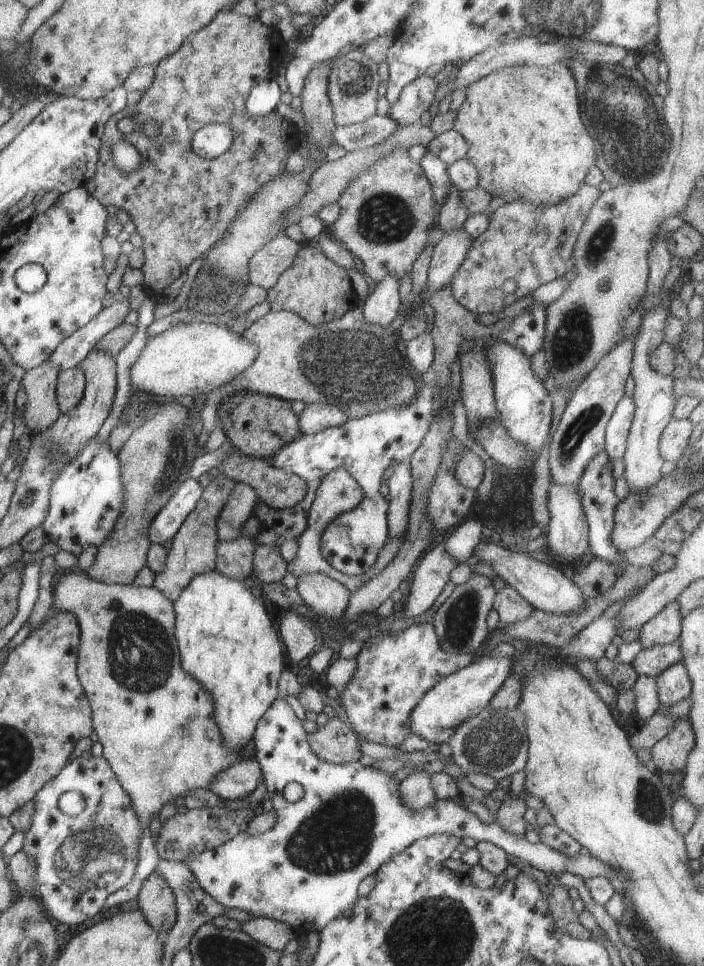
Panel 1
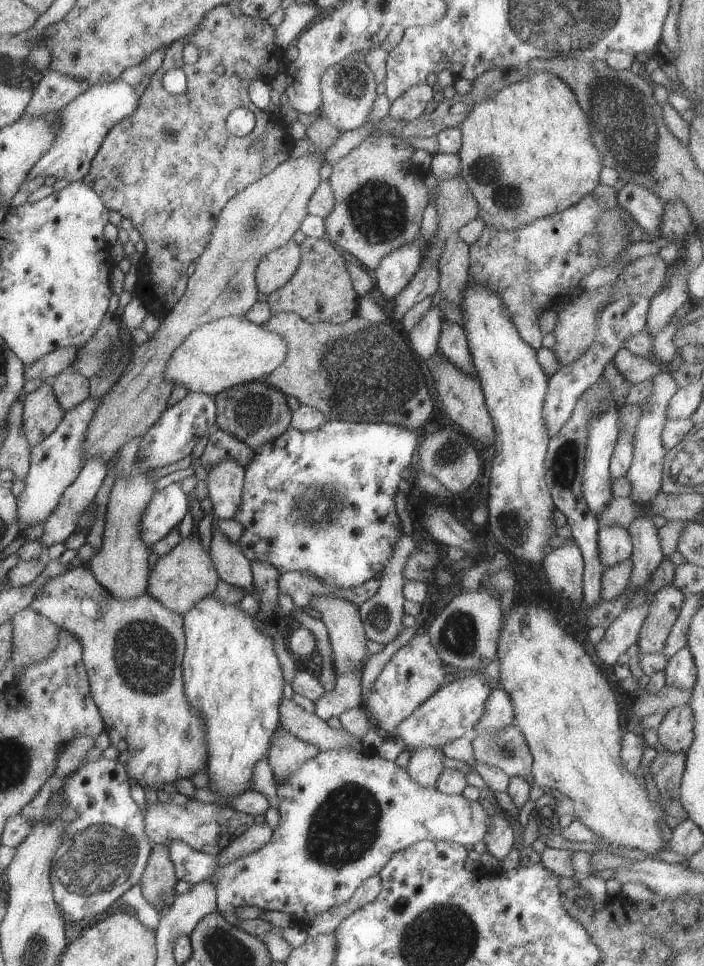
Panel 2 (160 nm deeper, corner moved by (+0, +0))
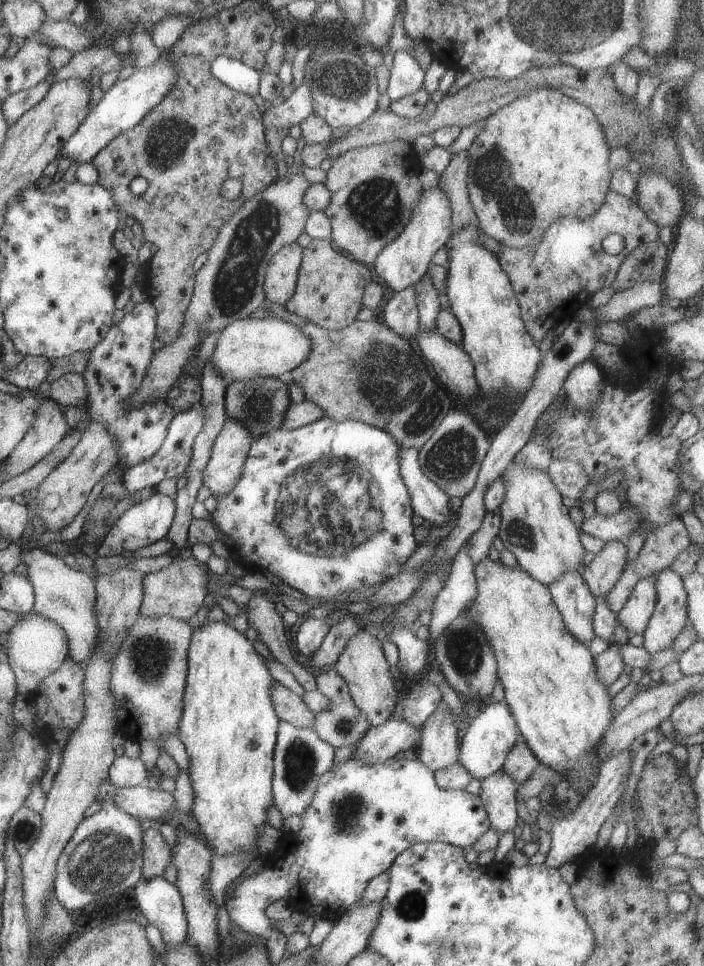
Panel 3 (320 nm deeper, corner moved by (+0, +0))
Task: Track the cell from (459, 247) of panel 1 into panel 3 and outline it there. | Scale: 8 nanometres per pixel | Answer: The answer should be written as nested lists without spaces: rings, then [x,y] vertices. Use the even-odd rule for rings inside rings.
[[[415,286],[396,291],[382,310],[384,324],[401,337],[414,338],[419,333],[419,312]]]

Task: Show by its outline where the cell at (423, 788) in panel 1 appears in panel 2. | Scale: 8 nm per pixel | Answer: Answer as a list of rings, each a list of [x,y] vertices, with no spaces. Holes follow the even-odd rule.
[[[416,747],[406,768],[409,775],[423,787],[434,787],[440,773],[445,769],[443,747]]]

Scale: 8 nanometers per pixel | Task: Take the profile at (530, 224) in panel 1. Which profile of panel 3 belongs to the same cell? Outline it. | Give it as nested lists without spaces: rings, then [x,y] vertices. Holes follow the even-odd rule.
[[[612,190],[607,192],[604,204],[587,219],[572,217],[557,218],[552,226],[545,232],[540,244],[525,244],[519,248],[510,245],[501,245],[502,251],[495,254],[500,261],[500,266],[509,276],[514,287],[521,315],[527,331],[537,343],[544,335],[554,329],[567,318],[574,318],[578,310],[590,304],[591,296],[605,286],[612,286],[616,280],[617,272],[624,259],[642,243],[649,243],[658,239],[659,226],[650,221],[646,213],[638,206],[634,198],[630,198]],[[609,234],[620,234],[625,240],[625,248],[618,255],[608,255],[602,249],[602,240]]]

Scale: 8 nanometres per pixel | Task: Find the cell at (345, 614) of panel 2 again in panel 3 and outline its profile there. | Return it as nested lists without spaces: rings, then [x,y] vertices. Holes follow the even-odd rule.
[[[370,630],[360,631],[348,641],[345,651],[333,664],[333,669],[348,685],[357,711],[362,712],[372,727],[383,725],[390,720],[401,698],[401,694],[394,687],[394,681],[389,672],[391,665],[384,657],[382,643],[371,635]]]

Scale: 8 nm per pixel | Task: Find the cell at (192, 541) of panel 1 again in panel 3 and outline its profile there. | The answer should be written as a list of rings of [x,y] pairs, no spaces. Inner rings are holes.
[[[178,556],[169,566],[145,575],[143,578],[144,598],[139,614],[152,618],[169,616],[188,622],[202,608],[204,598],[209,593],[207,578],[210,576],[196,564],[196,561]]]

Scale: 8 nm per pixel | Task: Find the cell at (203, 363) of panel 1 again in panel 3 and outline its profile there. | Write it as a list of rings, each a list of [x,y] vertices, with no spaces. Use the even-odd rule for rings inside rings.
[[[246,317],[229,324],[222,331],[210,360],[229,384],[256,377],[272,377],[289,383],[293,380],[292,371],[308,358],[312,350],[312,341],[300,327],[277,317]]]

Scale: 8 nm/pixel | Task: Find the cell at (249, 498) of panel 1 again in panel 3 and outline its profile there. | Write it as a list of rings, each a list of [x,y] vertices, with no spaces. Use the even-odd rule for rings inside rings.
[[[226,419],[203,472],[203,483],[214,497],[229,493],[236,486],[254,439],[252,432],[238,419]]]

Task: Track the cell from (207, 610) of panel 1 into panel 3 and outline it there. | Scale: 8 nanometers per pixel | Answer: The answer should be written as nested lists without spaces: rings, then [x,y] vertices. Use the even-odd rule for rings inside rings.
[[[224,621],[204,622],[200,628],[193,630],[187,661],[187,679],[183,696],[183,711],[177,728],[177,735],[185,746],[190,763],[189,777],[194,795],[190,814],[196,819],[203,838],[207,841],[208,845],[211,845],[211,848],[215,851],[214,854],[232,854],[238,849],[242,849],[243,851],[256,851],[258,846],[258,832],[260,832],[262,826],[270,824],[268,811],[273,805],[273,752],[280,722],[271,699],[271,690],[276,680],[272,678],[268,668],[265,666],[264,658],[255,652],[252,641],[247,639],[244,633],[228,626]]]

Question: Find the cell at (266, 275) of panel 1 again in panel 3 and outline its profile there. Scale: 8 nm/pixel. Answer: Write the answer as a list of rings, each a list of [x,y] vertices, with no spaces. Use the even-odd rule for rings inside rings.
[[[298,243],[284,245],[271,256],[263,289],[269,302],[285,304],[293,295],[302,262],[303,248]]]

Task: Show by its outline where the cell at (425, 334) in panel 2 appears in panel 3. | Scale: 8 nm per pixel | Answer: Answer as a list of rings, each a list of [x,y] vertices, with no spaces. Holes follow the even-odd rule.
[[[424,275],[416,284],[416,306],[419,312],[419,332],[435,330],[436,317],[440,312],[439,291],[434,287],[430,276]]]

